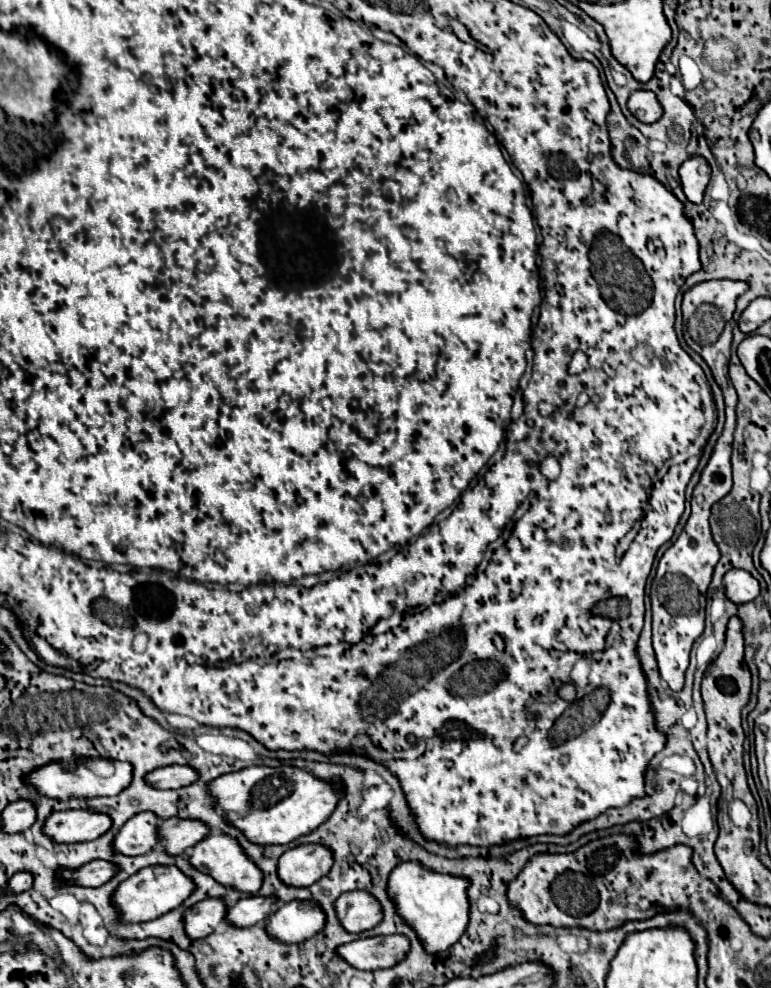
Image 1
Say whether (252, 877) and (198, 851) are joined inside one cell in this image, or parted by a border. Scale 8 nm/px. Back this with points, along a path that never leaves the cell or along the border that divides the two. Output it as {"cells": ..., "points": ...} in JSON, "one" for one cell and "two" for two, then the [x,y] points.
{"cells":"one","points":[[250,872],[235,868],[205,858]]}

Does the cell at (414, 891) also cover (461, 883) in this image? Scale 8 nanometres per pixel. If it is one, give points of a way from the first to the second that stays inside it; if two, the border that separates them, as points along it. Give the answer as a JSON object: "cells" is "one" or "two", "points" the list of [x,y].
{"cells":"one","points":[[436,892]]}

